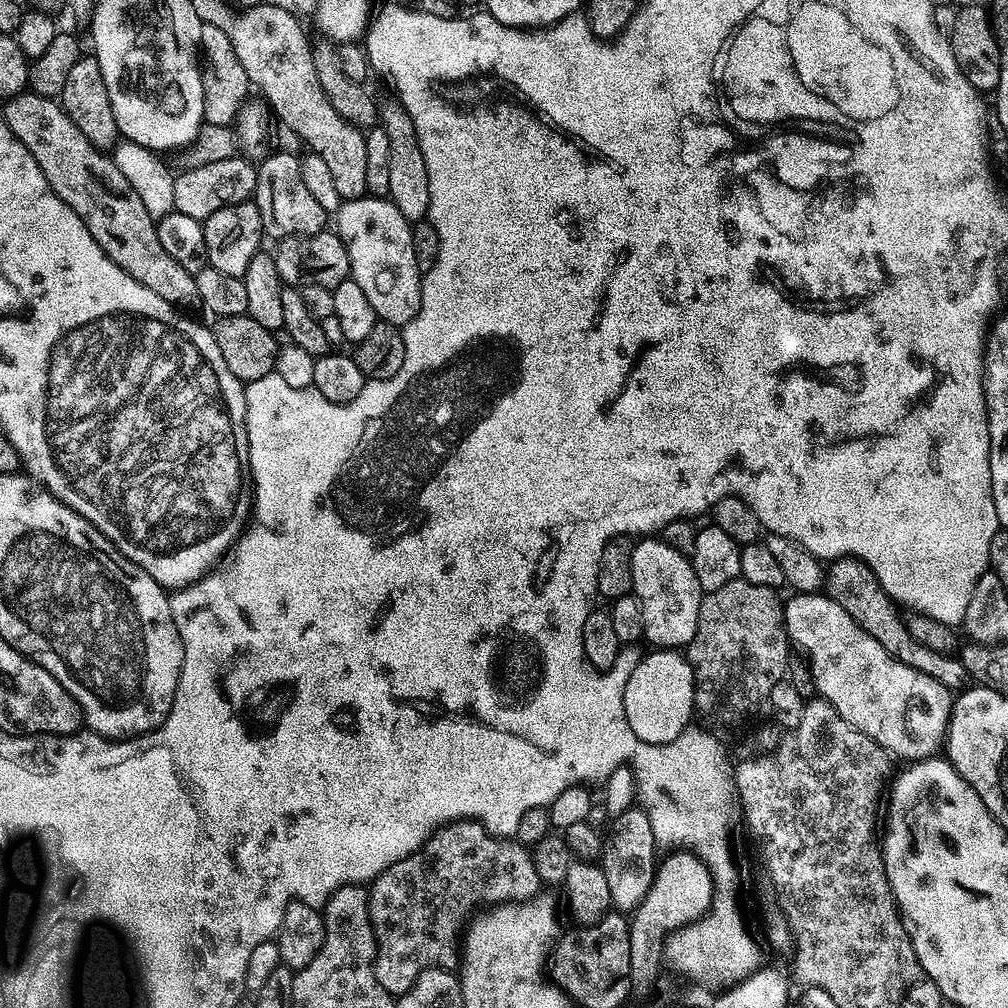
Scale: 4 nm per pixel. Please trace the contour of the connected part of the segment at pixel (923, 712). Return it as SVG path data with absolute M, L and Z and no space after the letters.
M806 592L796 594L791 597L792 601L784 604L784 627L788 629L788 634L793 645L796 644L800 648L808 651L806 661L812 671L812 678L815 687L818 689L819 695L834 706L838 710L838 714L842 716L850 724L874 739L891 753L893 757L901 756L904 762L915 762L917 760L926 760L937 755L936 752L945 747L946 737L948 734L948 719L952 717L952 702L954 699L953 689L942 686L942 682L938 682L934 678L930 678L930 674L922 674L918 670L914 670L910 666L906 666L902 662L898 662L890 653L882 646L882 642L878 642L878 638L874 638L870 634L866 634L866 630L862 630L862 626L858 622L854 622L854 618L850 614L846 614L846 610L842 610L842 606L838 606L838 602L834 602L827 594L817 594L814 592Z

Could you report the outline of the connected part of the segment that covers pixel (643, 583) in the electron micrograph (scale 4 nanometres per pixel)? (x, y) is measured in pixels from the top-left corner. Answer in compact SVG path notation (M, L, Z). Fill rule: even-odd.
M662 538L637 539L632 550L632 592L641 606L642 622L644 623L643 639L645 641L649 640L652 646L655 646L657 649L675 650L683 649L690 643L694 638L694 630L698 630L698 610L700 609L701 602L703 602L705 598L705 593L700 591L700 587L698 586L698 574L694 574L694 566L689 557L678 554L678 550L674 550L674 548L667 544Z

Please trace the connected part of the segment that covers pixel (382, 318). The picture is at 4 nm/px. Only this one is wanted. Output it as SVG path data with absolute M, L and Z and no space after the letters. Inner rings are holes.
M363 195L358 200L346 200L334 213L334 231L348 251L351 279L362 286L370 306L374 306L377 321L403 326L420 309L422 273L414 258L412 224L391 200Z

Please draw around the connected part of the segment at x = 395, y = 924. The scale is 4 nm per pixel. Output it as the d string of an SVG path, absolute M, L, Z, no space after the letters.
M456 820L444 825L418 852L410 854L410 858L402 858L402 862L394 862L394 866L382 870L367 889L368 918L376 939L376 956L372 961L374 978L389 996L395 998L410 990L422 970L455 969L458 964L456 931L467 908L480 903L495 906L505 902L524 902L535 897L541 891L539 888L542 888L542 881L534 868L532 853L525 845L512 838L492 836L475 820Z

